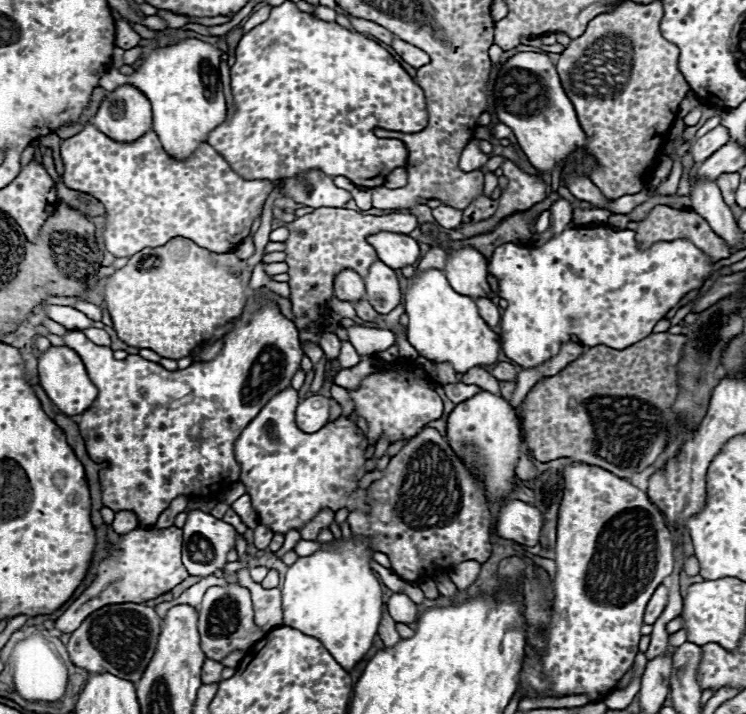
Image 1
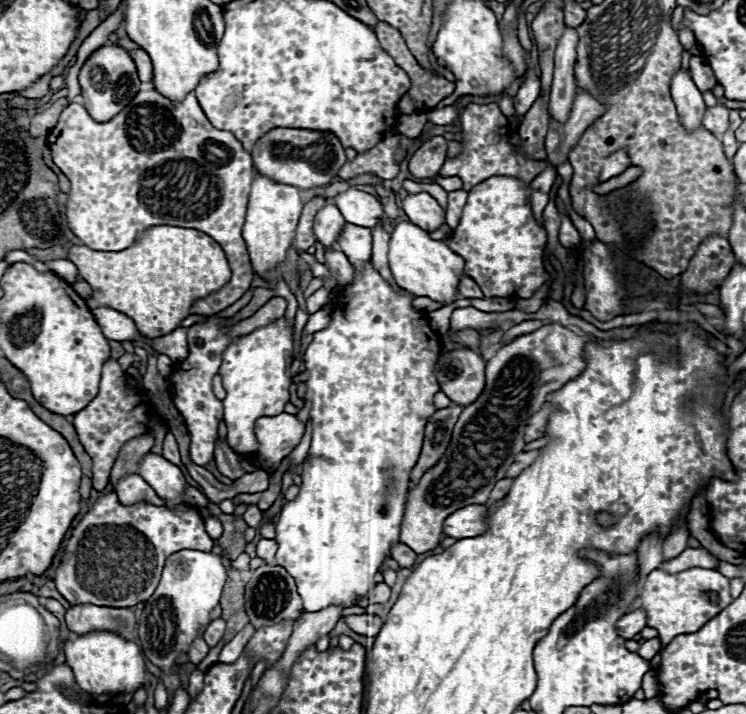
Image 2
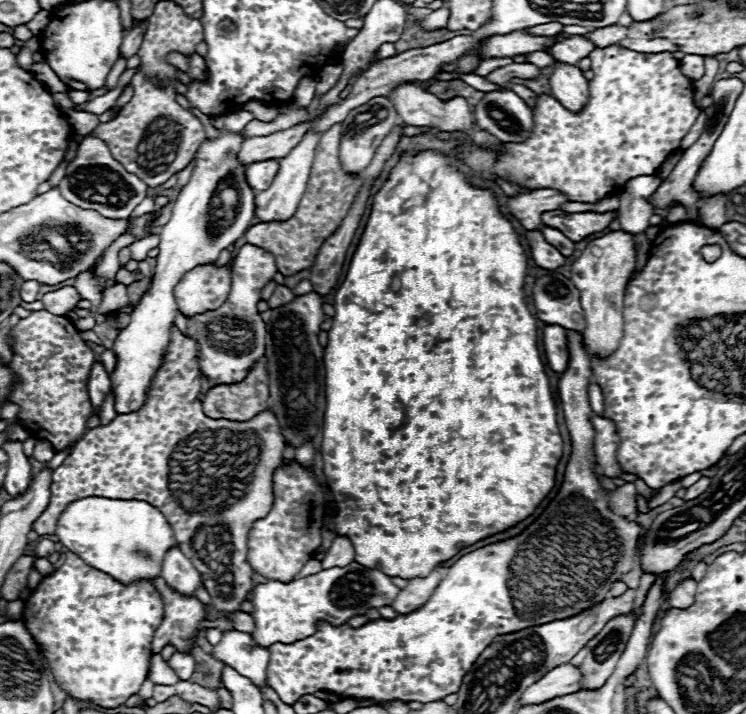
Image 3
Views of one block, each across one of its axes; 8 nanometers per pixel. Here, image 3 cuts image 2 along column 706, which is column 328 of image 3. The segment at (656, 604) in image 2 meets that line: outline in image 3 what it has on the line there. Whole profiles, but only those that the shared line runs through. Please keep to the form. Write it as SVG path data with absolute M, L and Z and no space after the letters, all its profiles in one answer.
M352 562L344 568L328 568L292 582L270 580L254 586L254 590L250 592L250 602L254 604L254 610L250 612L250 616L254 618L254 630L250 632L250 636L258 646L264 648L274 642L292 644L296 640L312 636L320 620L340 626L356 614L366 614L368 608L390 606L398 592L400 588L392 584L390 576L380 570L366 568L358 562Z

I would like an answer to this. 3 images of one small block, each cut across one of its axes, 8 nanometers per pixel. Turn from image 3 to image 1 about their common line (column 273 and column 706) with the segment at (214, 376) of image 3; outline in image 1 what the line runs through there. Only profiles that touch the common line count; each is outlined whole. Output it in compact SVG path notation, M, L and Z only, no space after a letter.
M600 226L600 228L570 228L570 230L564 230L560 236L548 240L542 248L526 248L526 246L516 246L516 244L502 244L502 246L498 246L494 250L494 254L492 254L490 264L488 264L488 272L498 278L498 296L508 300L508 308L504 310L502 320L500 320L500 328L502 328L500 344L502 344L502 350L506 352L506 356L512 362L516 362L518 366L522 366L522 368L536 368L536 366L544 364L546 360L554 358L558 354L560 346L570 342L572 336L580 338L582 346L606 344L610 348L626 348L628 344L636 344L636 340L642 340L644 336L648 336L652 332L654 324L658 320L662 320L668 310L674 310L680 304L680 300L686 298L688 292L698 290L702 286L704 278L714 268L714 262L710 262L710 258L702 250L698 250L688 238L676 238L676 240L668 240L668 242L660 240L660 242L652 244L648 250L642 252L642 250L636 250L634 236L636 236L636 232L632 232L632 230L612 230L612 228L604 228L604 226Z

